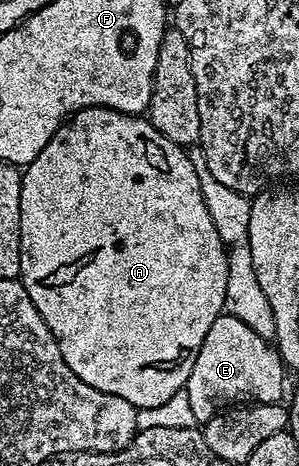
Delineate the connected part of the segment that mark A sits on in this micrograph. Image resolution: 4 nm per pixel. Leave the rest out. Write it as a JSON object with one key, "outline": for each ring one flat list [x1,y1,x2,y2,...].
{"outline":[[93,107,80,109,66,118,53,139,45,143,41,155,37,155,37,159,33,159,33,163,22,170,21,176,19,277,25,291,29,291,29,299,33,299,33,307,41,311,41,319,45,319,69,371,73,371,77,379,89,383,89,387,117,395,117,399,133,403,138,410,161,407,161,403,167,402,186,386,189,371,193,371,193,363,197,359,197,351,201,351,201,343,205,343,205,335,209,335,209,327,213,327,215,320,224,312,225,287,229,283,227,248,221,243,221,235,217,235,217,227,213,227,213,219,209,219,190,152,184,146,165,139,165,135,161,135,161,131,157,131,157,127,153,127,146,116]]}

